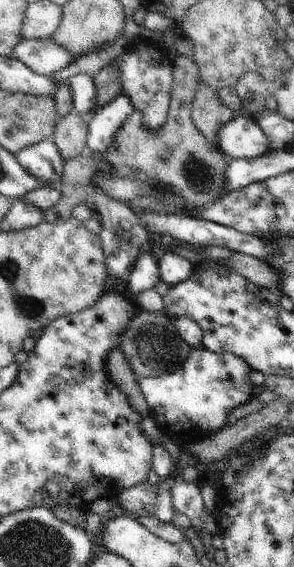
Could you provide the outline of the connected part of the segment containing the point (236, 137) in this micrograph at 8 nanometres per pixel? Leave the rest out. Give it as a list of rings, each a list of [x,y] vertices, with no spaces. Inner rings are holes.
[[[246,113],[225,124],[218,138],[219,150],[232,159],[253,159],[270,154],[269,138]]]

